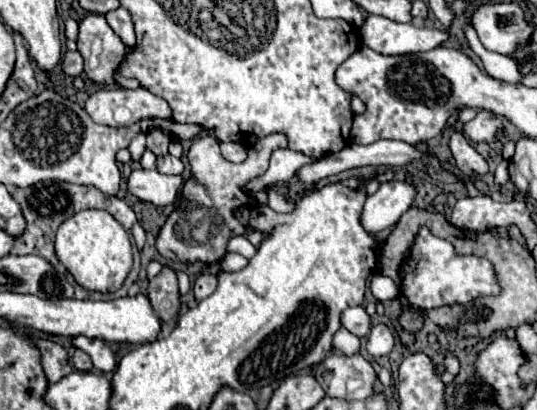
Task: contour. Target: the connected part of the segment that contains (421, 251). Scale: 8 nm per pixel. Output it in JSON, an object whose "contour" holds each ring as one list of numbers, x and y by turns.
{"contour":[[426,227,420,229,410,249,410,257,404,261,400,269,400,275,402,275,402,293,410,301,410,309,400,315,400,323,410,333,422,327,422,317,418,315,418,307,432,309,450,303,468,303,470,299,482,295,498,295,500,291,494,279,494,265,488,259,480,259,472,255,460,257,448,241,432,235]]}

